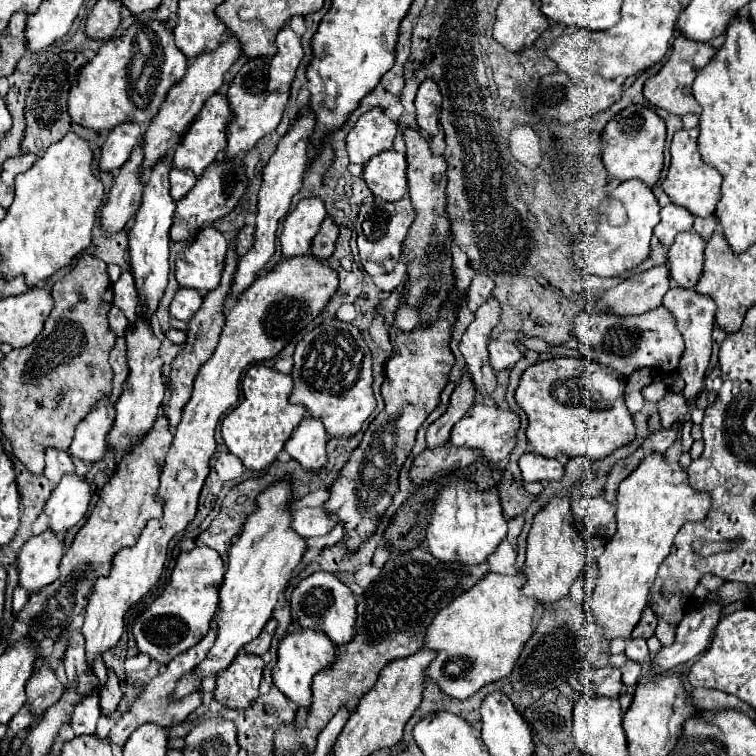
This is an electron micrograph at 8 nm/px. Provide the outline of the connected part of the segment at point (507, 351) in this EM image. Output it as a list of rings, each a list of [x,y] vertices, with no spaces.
[[[493,339],[489,343],[489,361],[495,371],[509,369],[521,359],[521,351],[513,341],[503,341],[503,339]]]

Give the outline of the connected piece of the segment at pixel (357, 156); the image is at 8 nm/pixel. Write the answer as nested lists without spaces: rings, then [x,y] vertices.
[[[373,107],[363,113],[355,127],[347,133],[347,153],[351,163],[367,163],[377,153],[391,149],[397,135],[397,123],[389,119],[383,109]]]

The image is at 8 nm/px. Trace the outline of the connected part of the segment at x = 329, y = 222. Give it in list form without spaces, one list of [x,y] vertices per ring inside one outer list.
[[[325,217],[325,221],[321,223],[319,233],[317,233],[317,235],[315,235],[315,239],[313,239],[311,255],[313,255],[315,259],[319,259],[319,261],[327,261],[327,259],[333,255],[337,235],[339,235],[337,225],[333,223],[333,219],[331,219],[331,217]]]

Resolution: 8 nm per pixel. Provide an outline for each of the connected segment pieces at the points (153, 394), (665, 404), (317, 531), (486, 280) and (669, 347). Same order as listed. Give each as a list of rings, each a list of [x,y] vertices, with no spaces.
[[[137,311],[137,321],[127,325],[127,329],[125,329],[125,341],[127,341],[129,377],[123,385],[121,397],[117,399],[117,405],[115,405],[117,417],[115,417],[113,429],[109,433],[109,445],[115,447],[119,453],[123,453],[131,445],[135,445],[153,427],[153,421],[157,419],[159,409],[165,399],[165,383],[163,383],[163,375],[161,375],[163,361],[159,359],[161,339],[157,339],[151,323],[143,321],[143,317],[139,317],[139,311]]]
[[[667,391],[665,397],[661,401],[657,401],[657,409],[661,415],[661,423],[665,429],[673,427],[677,421],[687,421],[687,405],[685,405],[685,397],[677,395],[675,391]]]
[[[303,507],[297,509],[293,515],[293,523],[291,527],[305,539],[309,537],[319,537],[319,535],[327,535],[333,531],[333,527],[339,521],[335,521],[335,517],[331,517],[331,513],[325,511],[325,507]]]
[[[477,273],[467,289],[467,307],[475,313],[479,309],[479,305],[483,305],[483,301],[487,301],[491,297],[491,291],[493,291],[493,279]]]
[[[663,305],[643,313],[643,317],[615,317],[615,313],[587,313],[583,311],[575,319],[575,337],[581,341],[579,351],[601,365],[613,367],[621,375],[629,377],[635,369],[651,367],[657,373],[671,373],[677,369],[683,355],[683,335],[675,325],[675,317],[663,309]]]

